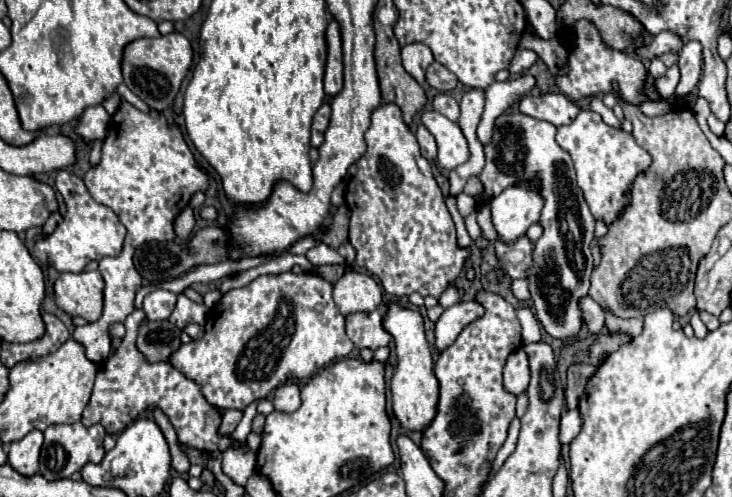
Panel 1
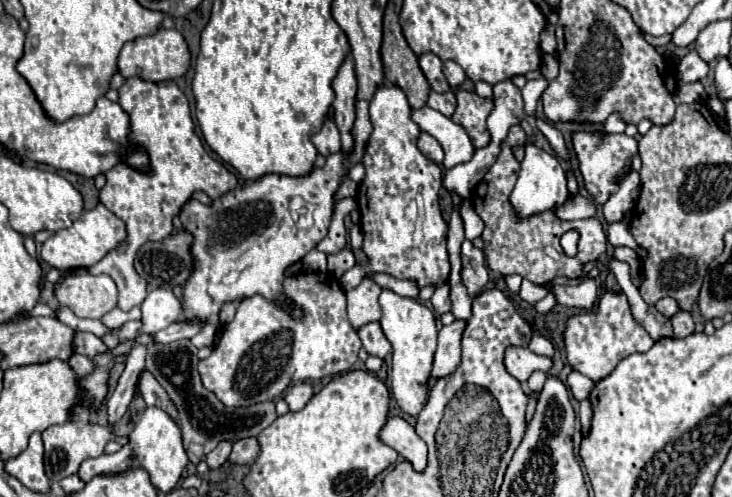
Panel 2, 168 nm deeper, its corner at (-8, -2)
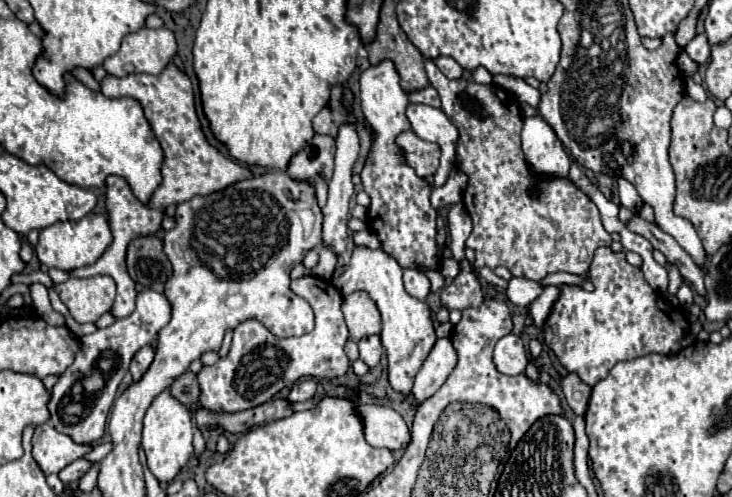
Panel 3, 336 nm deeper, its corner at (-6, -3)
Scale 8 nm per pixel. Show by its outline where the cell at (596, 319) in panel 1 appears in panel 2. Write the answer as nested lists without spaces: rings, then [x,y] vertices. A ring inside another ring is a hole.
[[[586,278],[576,286],[556,286],[552,292],[556,294],[558,304],[570,308],[590,310],[598,302],[598,284],[594,278]]]

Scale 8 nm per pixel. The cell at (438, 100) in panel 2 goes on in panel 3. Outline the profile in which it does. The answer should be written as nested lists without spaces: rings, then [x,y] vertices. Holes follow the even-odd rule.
[[[424,87],[424,89],[418,89],[418,91],[410,91],[408,93],[408,99],[410,103],[424,103],[424,105],[432,105],[432,107],[440,107],[440,99],[438,99],[438,93],[434,87]]]

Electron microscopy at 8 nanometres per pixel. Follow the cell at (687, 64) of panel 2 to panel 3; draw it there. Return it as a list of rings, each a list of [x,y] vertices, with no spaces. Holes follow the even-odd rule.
[[[698,33],[698,35],[690,41],[690,45],[686,45],[686,53],[688,53],[694,61],[704,63],[704,61],[710,57],[710,43],[708,43],[706,35],[704,35],[704,33]]]

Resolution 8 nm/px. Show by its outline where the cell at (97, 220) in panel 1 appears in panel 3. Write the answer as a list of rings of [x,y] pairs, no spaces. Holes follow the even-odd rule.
[[[90,213],[78,221],[58,221],[46,229],[40,231],[38,245],[34,247],[40,263],[56,269],[76,269],[84,265],[96,263],[96,259],[106,251],[106,247],[112,243],[112,233],[108,227],[108,219],[98,213]]]

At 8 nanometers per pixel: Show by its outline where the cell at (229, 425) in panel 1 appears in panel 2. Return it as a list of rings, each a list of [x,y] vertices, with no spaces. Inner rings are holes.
[[[220,442],[220,444],[206,456],[206,464],[208,464],[212,470],[220,470],[220,468],[228,462],[230,452],[232,452],[232,444],[230,444],[230,442]]]

